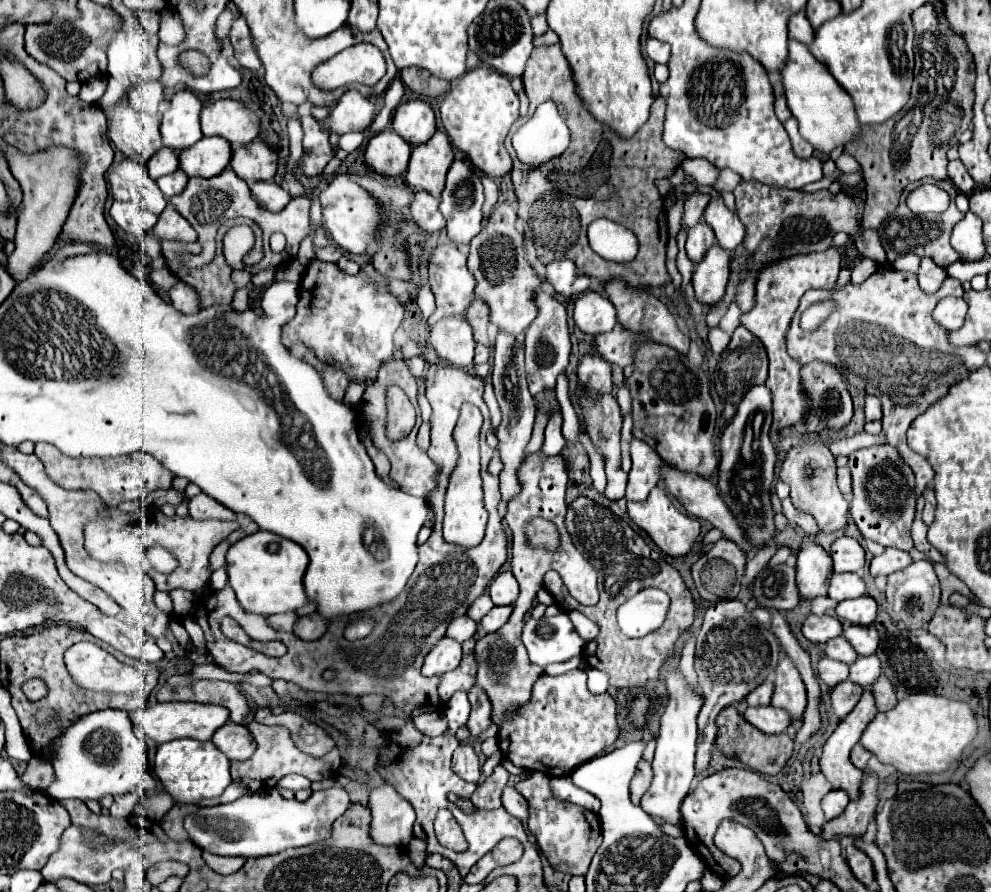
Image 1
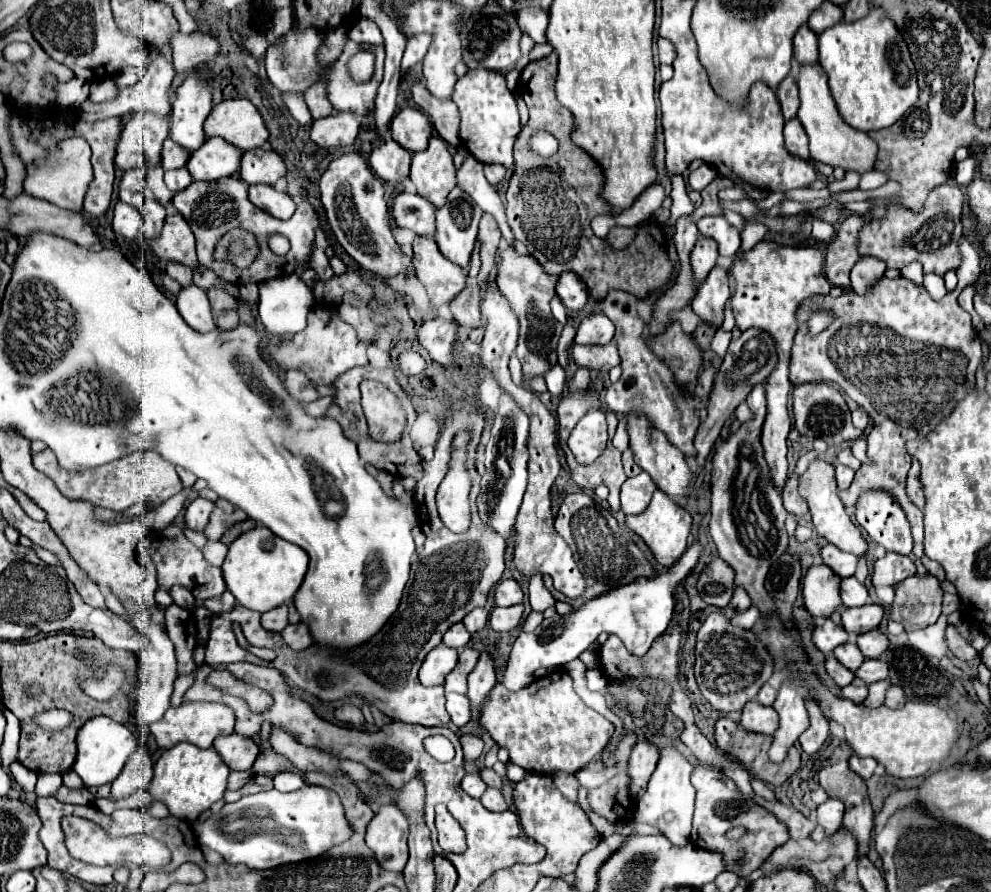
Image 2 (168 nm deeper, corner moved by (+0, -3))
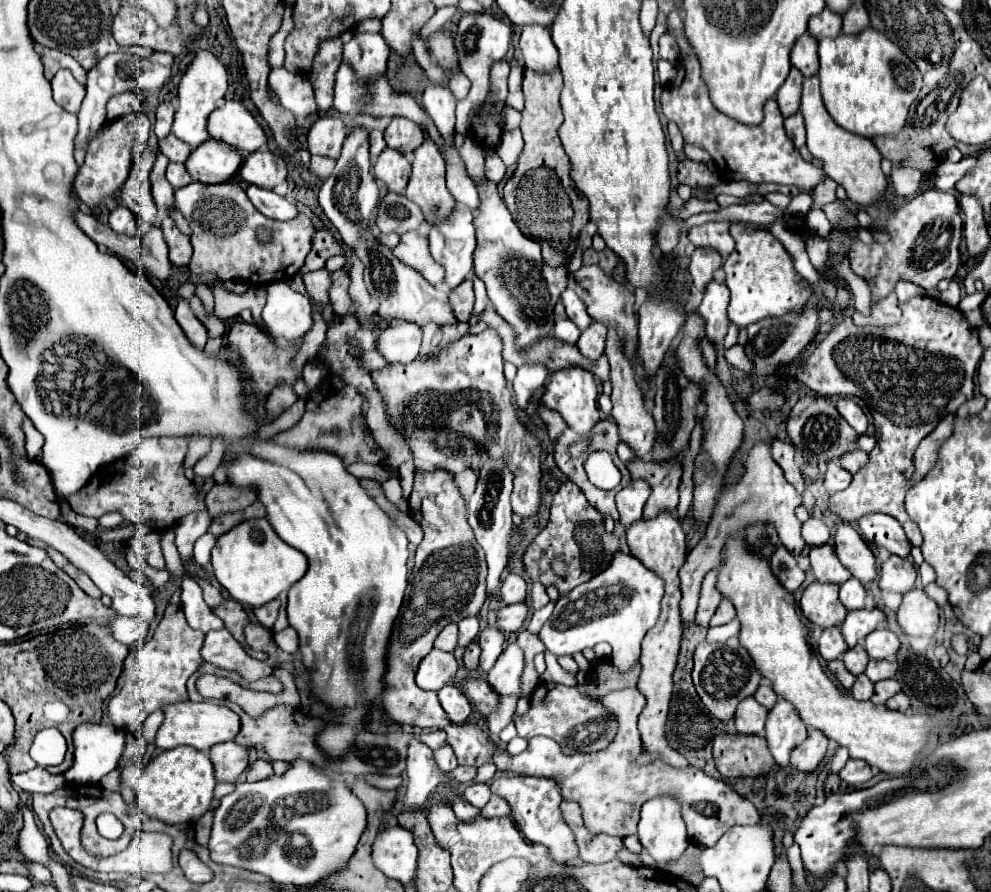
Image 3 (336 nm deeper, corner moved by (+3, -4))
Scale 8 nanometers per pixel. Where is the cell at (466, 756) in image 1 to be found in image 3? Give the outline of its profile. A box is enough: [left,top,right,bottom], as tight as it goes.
[462,784,490,808]

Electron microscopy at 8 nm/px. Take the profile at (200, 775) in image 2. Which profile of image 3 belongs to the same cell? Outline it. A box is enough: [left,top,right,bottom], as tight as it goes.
[132,746,216,824]

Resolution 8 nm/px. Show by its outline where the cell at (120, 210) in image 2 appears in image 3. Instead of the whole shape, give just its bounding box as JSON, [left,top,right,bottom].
[110,206,136,236]

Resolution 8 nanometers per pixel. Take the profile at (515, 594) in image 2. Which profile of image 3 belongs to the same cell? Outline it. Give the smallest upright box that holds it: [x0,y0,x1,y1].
[502,572,526,604]

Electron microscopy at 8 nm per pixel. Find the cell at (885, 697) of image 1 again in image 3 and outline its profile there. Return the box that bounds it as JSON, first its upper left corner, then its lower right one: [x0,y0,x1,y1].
[886,694,910,712]

